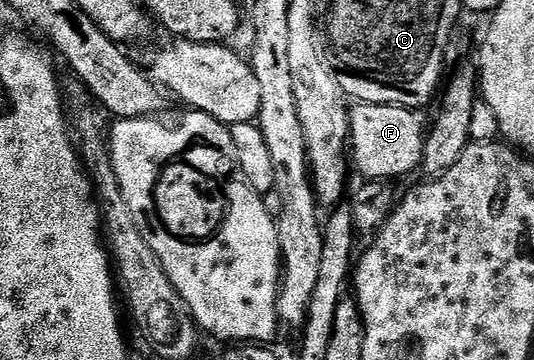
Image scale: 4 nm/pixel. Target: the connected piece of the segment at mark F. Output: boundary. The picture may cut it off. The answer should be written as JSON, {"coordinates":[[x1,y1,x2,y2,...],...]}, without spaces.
{"coordinates":[[364,102,355,104,350,111,350,151,354,161,365,180,374,183,396,181,412,171,419,170,424,160,424,138,426,127,423,126,420,115,411,109,402,108,400,105,376,105]]}

